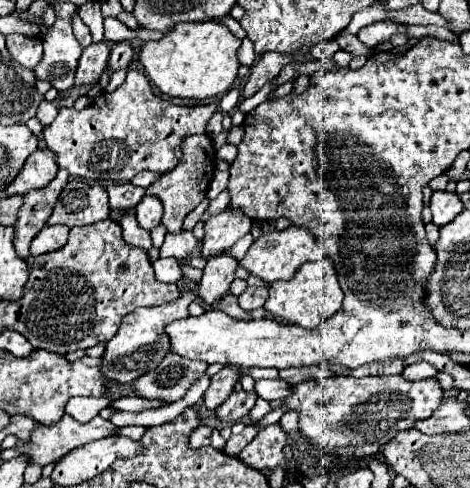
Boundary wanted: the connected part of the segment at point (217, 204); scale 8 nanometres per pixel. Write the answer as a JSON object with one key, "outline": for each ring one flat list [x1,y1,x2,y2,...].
{"outline":[[227,189,223,190,213,201,211,201,209,207,203,214,201,220,206,222,211,215,216,215,217,213,220,213,230,201,230,194]]}

